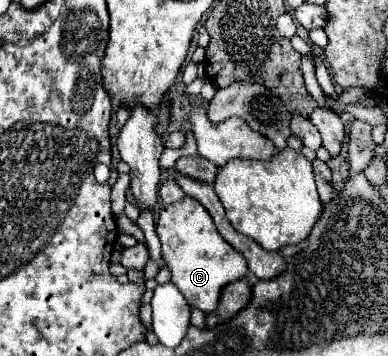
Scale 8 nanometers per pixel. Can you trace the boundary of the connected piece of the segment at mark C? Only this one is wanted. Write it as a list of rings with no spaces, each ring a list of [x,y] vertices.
[[[189,196],[161,208],[155,232],[161,242],[163,262],[171,270],[171,282],[181,290],[191,308],[199,308],[205,314],[213,312],[221,290],[247,274],[245,258],[221,238],[209,212]]]

